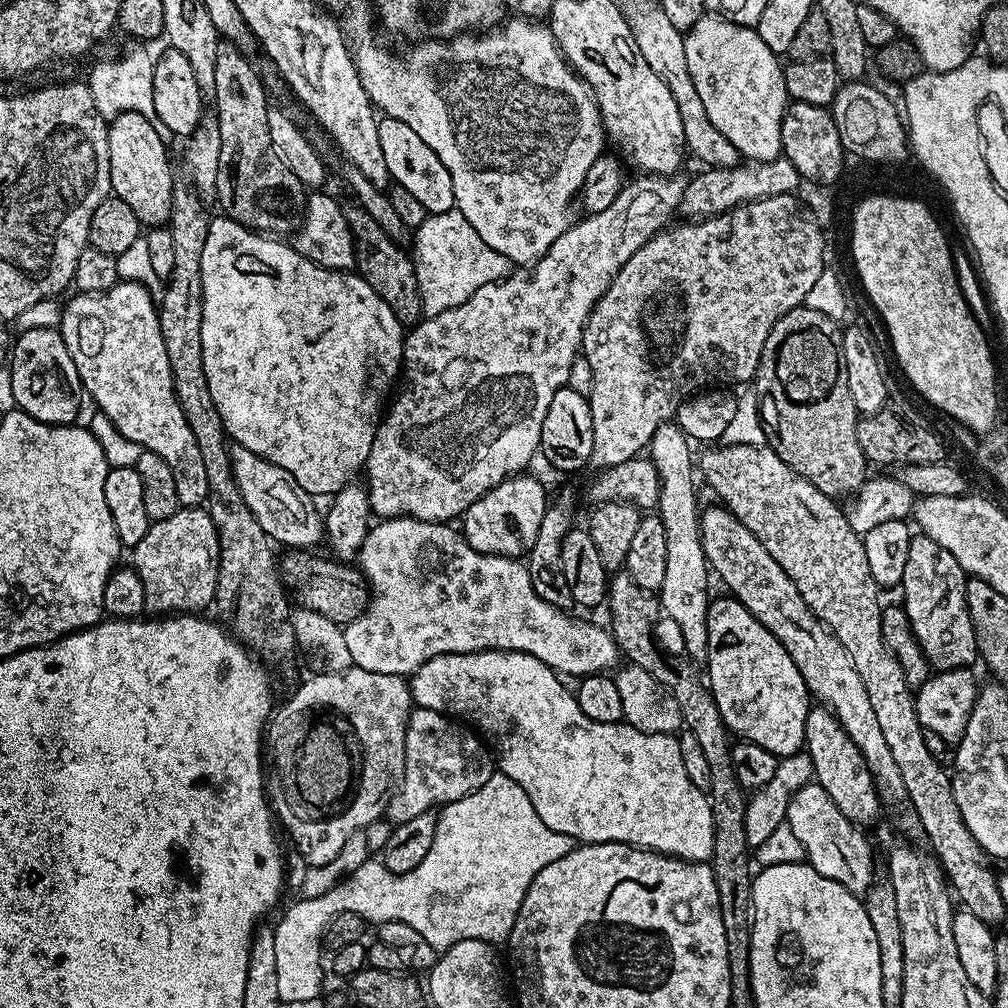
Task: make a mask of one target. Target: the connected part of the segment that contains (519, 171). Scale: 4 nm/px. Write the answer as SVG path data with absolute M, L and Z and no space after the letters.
M349 7L342 16L342 31L344 41L348 44L348 52L352 55L352 60L356 63L358 78L366 90L366 94L372 100L373 108L379 110L384 116L398 118L398 122L406 122L434 154L450 170L450 182L454 182L454 198L456 208L478 230L482 242L486 246L498 250L513 265L525 264L531 266L540 260L562 238L562 234L567 228L571 228L574 223L572 216L572 204L580 195L580 187L586 178L586 170L594 166L594 162L602 155L606 148L606 137L604 134L604 124L600 121L600 111L596 108L596 99L592 96L588 85L576 75L576 71L569 66L564 55L560 53L559 46L556 45L554 34L543 23L533 22L531 19L524 19L519 14L505 19L502 26L497 26L491 30L481 31L479 34L457 34L451 40L430 40L420 42L408 56L408 64L400 56L395 56L388 48L383 48L376 41L376 32L372 29L374 16L371 11L364 8Z

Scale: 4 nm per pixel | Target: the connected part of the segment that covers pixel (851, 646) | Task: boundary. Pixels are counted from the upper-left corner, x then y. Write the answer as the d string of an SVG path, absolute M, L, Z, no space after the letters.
M724 444L712 446L709 452L699 453L698 472L716 491L721 505L734 514L742 526L766 546L770 556L786 571L794 586L810 606L811 612L822 621L850 654L850 660L862 684L869 695L870 706L877 715L878 726L885 735L886 746L890 748L894 762L901 771L903 788L907 792L911 811L915 812L921 831L925 832L927 840L934 853L933 857L941 868L945 879L951 886L957 901L963 903L963 909L976 918L982 919L990 926L1003 920L1006 909L1002 906L1002 896L999 881L988 866L989 859L977 842L969 828L962 820L961 811L954 799L951 775L944 770L945 765L934 758L927 749L925 730L918 722L915 697L905 674L898 664L896 656L886 646L882 638L879 585L874 582L873 574L867 563L866 548L861 533L850 526L847 513L837 505L833 497L822 494L808 479L802 478L792 467L787 466L782 458L767 445L742 446L741 444Z

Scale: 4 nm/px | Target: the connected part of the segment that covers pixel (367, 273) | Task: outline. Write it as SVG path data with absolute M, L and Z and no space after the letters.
M348 206L345 207L344 213L354 238L354 250L356 251L355 271L368 283L370 290L374 290L374 294L378 294L378 298L382 298L382 302L386 302L386 306L390 306L394 318L398 318L400 325L415 326L419 324L422 319L422 298L418 290L418 278L416 277L416 266L413 257L409 253L407 256L400 249L401 245L392 240L390 234L386 234L386 230L382 230L382 226L378 226L378 222L374 222L374 218L370 218L370 214L366 214L364 208Z

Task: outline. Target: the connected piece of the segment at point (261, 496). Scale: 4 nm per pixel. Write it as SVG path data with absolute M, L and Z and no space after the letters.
M233 443L232 469L234 482L238 482L238 490L242 490L242 498L246 498L246 506L250 506L250 514L258 518L258 526L266 530L268 539L277 545L285 544L288 550L312 550L319 540L325 539L324 518L321 509L316 509L317 501L282 466L274 466L274 462L266 462L258 454L246 450L240 444Z

